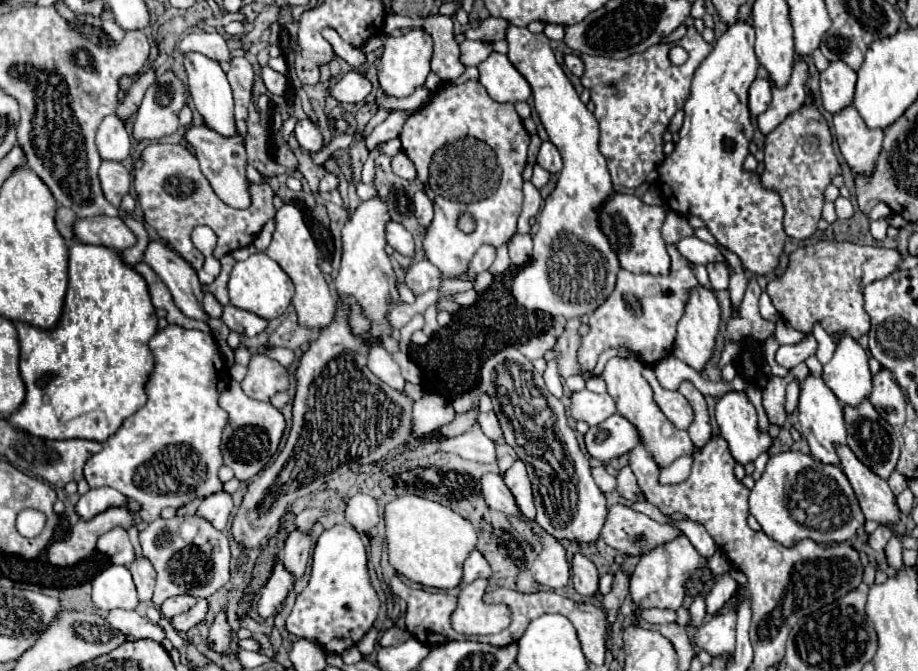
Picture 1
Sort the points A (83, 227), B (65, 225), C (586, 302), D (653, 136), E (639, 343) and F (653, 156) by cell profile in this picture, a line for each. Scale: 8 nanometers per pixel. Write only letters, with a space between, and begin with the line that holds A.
A
B
C
D F
E

